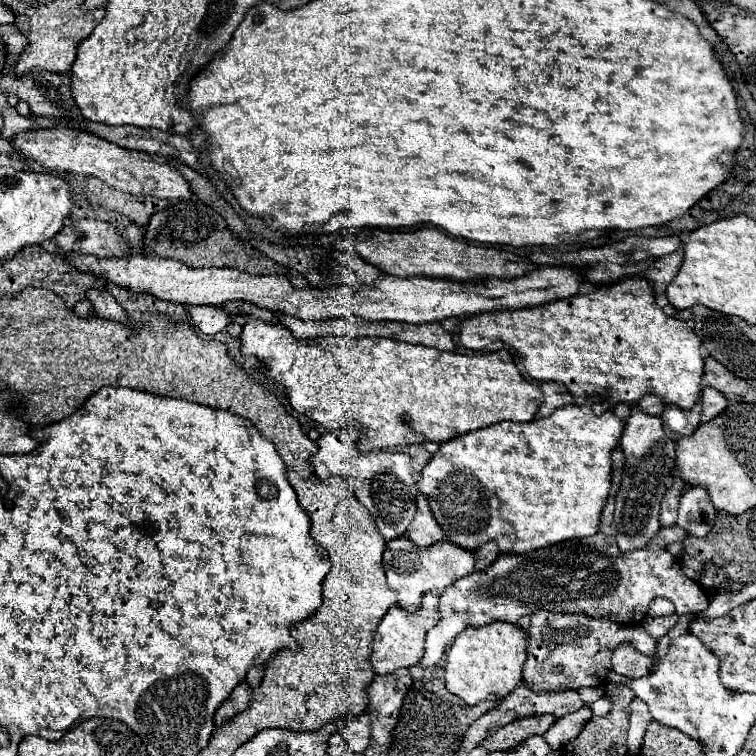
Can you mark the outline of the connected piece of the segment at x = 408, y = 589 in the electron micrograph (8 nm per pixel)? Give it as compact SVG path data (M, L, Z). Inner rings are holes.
M393 538L387 542L385 554L383 554L383 566L387 574L387 584L391 590L395 590L395 605L401 606L407 612L415 612L421 602L423 592L443 592L449 584L455 580L471 574L475 568L475 556L469 550L459 548L451 542L433 544L429 548L415 548L407 538Z

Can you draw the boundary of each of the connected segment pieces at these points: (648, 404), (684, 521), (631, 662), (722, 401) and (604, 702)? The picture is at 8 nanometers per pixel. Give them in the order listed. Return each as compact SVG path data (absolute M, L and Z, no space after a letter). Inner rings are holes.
M645 396L645 398L641 398L641 400L637 402L637 406L639 406L641 410L649 412L649 416L661 416L661 412L663 412L663 408L665 408L665 404L663 404L657 396Z
M689 488L679 502L679 518L677 526L683 528L689 536L705 538L713 528L715 508L709 502L709 496L703 488Z
M621 644L621 648L617 648L617 652L612 654L613 669L617 673L631 676L631 678L647 676L651 670L651 662L653 662L653 658L637 652L633 648L633 644Z
M705 386L701 392L701 406L703 406L701 422L707 422L707 420L715 418L727 406L727 398L721 392L717 392L715 388Z
M601 696L597 702L591 704L591 708L593 708L593 716L603 716L603 714L607 714L609 708L611 708L611 704L613 704L613 700L611 700L609 696Z

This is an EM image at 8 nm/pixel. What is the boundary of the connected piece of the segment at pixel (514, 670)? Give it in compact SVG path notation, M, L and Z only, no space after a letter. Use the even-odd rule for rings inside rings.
M495 620L481 628L465 628L447 650L445 682L447 690L461 696L467 704L479 704L481 700L503 700L513 688L523 682L523 664L527 660L529 634L515 626Z

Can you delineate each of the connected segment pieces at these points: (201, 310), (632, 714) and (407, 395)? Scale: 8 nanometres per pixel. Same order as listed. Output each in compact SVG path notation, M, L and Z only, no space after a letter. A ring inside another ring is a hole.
M187 306L187 318L203 334L217 334L229 324L229 314L219 306Z
M639 698L629 704L629 734L627 734L627 750L629 754L637 754L643 742L643 734L651 722L651 714L647 705Z
M249 320L243 326L241 332L241 356L245 358L257 358L263 368L265 368L265 376L271 378L277 384L277 378L297 378L297 382L289 382L289 392L291 394L313 394L313 408L309 412L313 412L313 416L309 414L309 418L313 418L315 422L323 424L327 428L327 432L335 432L341 428L349 428L355 426L361 434L361 448L358 448L359 438L353 439L357 449L361 452L369 452L369 450L383 450L383 448L393 448L393 446L401 446L401 444L425 444L425 442L445 442L451 440L455 436L467 434L471 430L479 430L479 428L487 428L493 426L495 422L503 422L503 420L513 420L513 422L531 422L533 416L537 414L537 408L541 404L541 390L537 384L527 382L515 362L513 356L509 354L509 350L497 350L491 354L481 355L463 355L457 352L441 351L435 348L427 348L427 346L415 346L415 344L407 344L407 342L395 342L391 338L373 337L373 336L357 336L357 338L349 338L349 336L319 336L315 340L297 340L291 336L291 332L281 326L281 324L273 324L273 322L261 322L261 320Z

